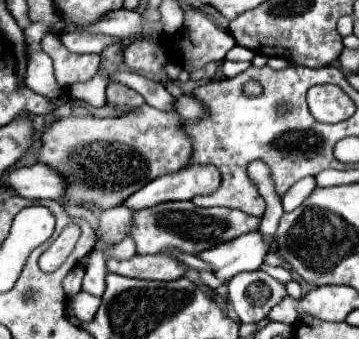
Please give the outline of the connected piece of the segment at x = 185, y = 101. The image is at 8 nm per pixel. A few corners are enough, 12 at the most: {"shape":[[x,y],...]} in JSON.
{"shape":[[182,95],[174,101],[174,111],[186,119],[206,117],[206,109]]}

